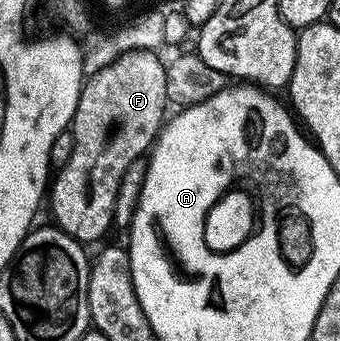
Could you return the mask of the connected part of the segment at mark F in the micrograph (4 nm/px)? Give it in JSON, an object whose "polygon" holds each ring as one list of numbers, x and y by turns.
{"polygon":[[146,50,122,54,110,62,110,66,102,66,98,74,87,77,80,89,78,106,70,125,74,150,70,154,70,162,66,162,66,166,55,173,46,196,47,203,52,203,55,227,74,240,100,240,107,234,108,228,113,227,114,198,118,198,122,174,126,174,126,166,130,166,130,162,141,159,151,149,165,123,164,108,169,107,166,94,167,70,165,61,160,61,156,55,155,51]]}

